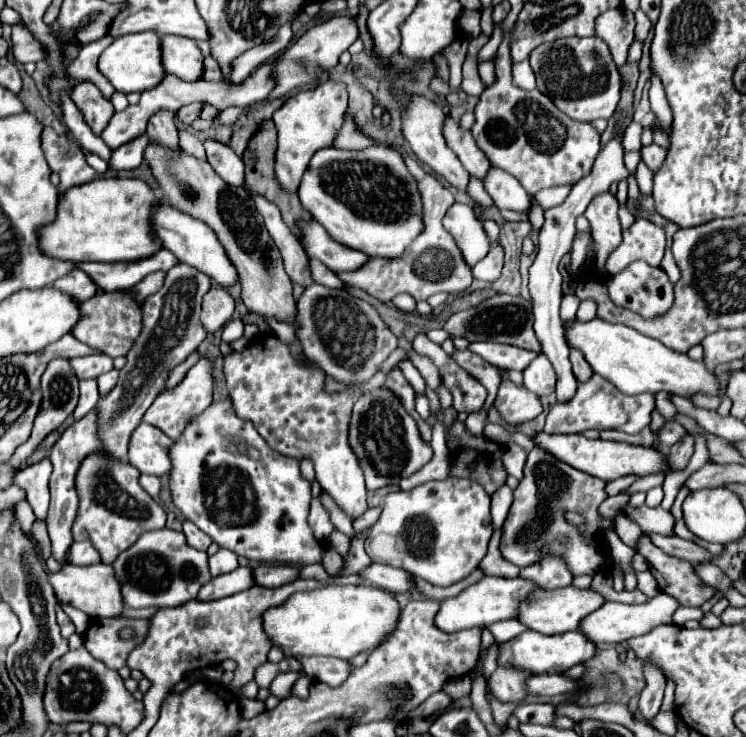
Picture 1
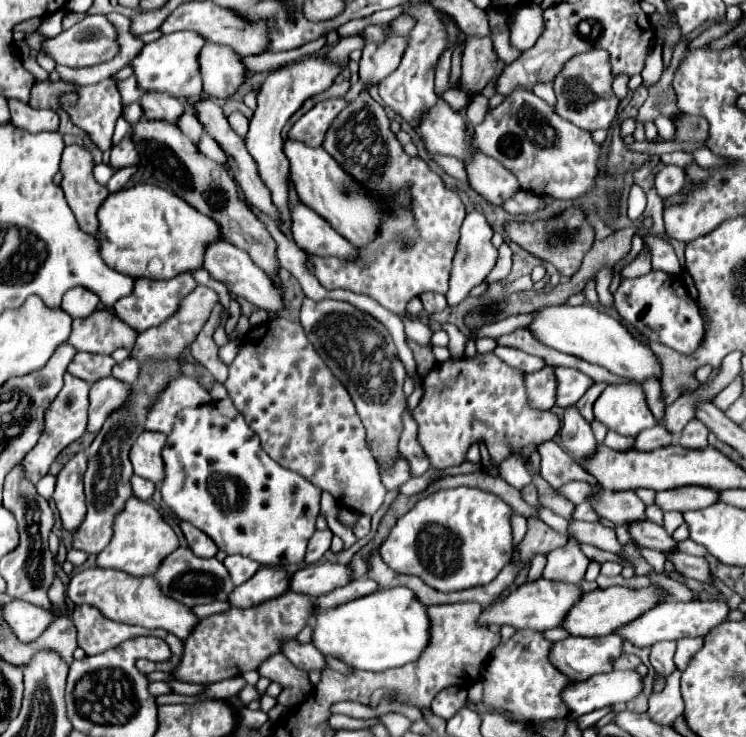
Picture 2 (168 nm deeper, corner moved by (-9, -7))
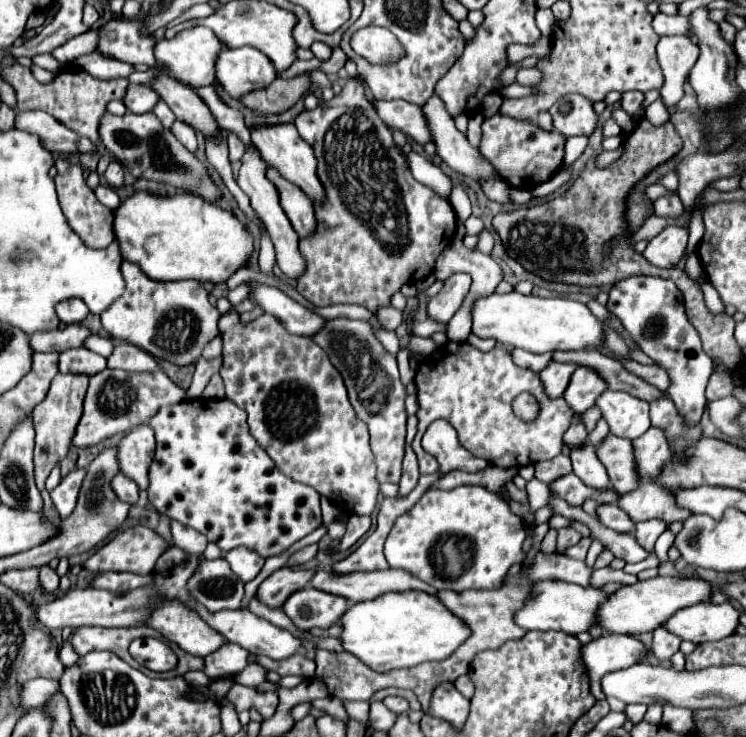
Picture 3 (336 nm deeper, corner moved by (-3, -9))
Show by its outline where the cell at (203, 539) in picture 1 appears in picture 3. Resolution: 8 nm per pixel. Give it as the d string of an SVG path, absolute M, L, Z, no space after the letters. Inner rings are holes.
M174 520L170 524L170 530L172 530L174 546L178 546L180 550L184 550L186 554L198 554L200 556L204 552L208 540L200 532L196 532L194 528L188 528L188 526L184 526L184 524L180 524L180 522Z

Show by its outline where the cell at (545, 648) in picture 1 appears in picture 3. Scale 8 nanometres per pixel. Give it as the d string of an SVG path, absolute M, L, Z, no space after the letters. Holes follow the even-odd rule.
M610 634L610 636L594 638L588 644L584 644L580 654L590 680L590 692L598 700L598 698L604 698L600 690L602 674L640 662L642 656L646 654L646 648L642 646L640 640L632 636Z

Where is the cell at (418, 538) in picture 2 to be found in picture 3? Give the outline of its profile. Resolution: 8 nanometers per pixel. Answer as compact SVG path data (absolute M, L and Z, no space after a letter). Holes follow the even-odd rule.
M458 486L454 490L428 490L412 510L402 514L384 542L384 556L390 568L406 570L436 590L494 590L502 586L508 568L524 560L524 538L520 516L516 516L496 492L482 486Z

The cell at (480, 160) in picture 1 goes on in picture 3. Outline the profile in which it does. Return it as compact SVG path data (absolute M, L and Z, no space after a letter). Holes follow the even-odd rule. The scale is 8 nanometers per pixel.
M394 100L394 102L372 102L380 114L380 118L390 126L396 128L408 136L412 136L418 144L426 144L432 140L432 132L428 126L428 120L424 118L422 106Z

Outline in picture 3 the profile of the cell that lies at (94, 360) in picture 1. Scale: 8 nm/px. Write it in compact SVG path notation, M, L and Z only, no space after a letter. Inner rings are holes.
M72 348L60 354L60 372L62 374L86 374L94 376L106 368L106 358L88 350L88 348Z

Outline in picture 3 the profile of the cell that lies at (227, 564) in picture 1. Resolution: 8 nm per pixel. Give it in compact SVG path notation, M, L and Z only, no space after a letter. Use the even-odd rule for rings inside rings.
M234 548L230 552L226 552L224 560L230 564L230 570L242 580L242 582L250 582L258 576L264 558L260 558L258 554L254 554L254 550L248 548Z

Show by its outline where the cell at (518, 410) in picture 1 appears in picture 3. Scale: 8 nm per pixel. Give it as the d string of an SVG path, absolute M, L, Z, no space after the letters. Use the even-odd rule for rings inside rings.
M550 362L542 372L538 372L544 392L548 398L560 398L562 390L566 388L566 382L570 380L570 374L576 370L576 366L566 366L560 362Z

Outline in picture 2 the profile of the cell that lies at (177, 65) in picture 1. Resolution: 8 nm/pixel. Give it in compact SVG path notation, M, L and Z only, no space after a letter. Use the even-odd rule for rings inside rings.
M206 44L200 52L204 92L212 98L230 98L246 80L246 64L240 54L220 44Z

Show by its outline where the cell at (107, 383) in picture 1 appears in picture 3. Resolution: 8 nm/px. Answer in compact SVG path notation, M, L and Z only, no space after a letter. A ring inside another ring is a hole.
M118 342L112 356L108 358L108 368L118 368L124 372L156 372L162 370L160 362L146 350L128 344Z

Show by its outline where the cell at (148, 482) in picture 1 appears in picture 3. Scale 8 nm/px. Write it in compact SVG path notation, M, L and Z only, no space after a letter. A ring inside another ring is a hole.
M118 474L118 476L112 480L112 488L114 488L114 492L118 494L120 500L124 500L124 502L128 502L128 504L136 504L136 502L138 502L138 486L136 486L136 482L132 482L128 476Z

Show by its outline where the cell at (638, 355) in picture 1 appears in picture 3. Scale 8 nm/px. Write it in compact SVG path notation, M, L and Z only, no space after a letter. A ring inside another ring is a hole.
M516 290L508 294L490 294L474 304L472 318L472 334L480 338L496 338L496 342L502 342L510 348L522 348L528 352L600 352L600 348L604 346L604 324L588 310L586 304L570 298L524 296Z

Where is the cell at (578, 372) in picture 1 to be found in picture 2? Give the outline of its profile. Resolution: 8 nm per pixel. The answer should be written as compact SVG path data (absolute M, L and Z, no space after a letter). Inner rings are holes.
M594 384L578 402L576 402L576 408L578 412L584 416L584 420L594 420L594 414L592 414L592 404L596 402L596 398L600 396L600 392L606 388L606 384Z

